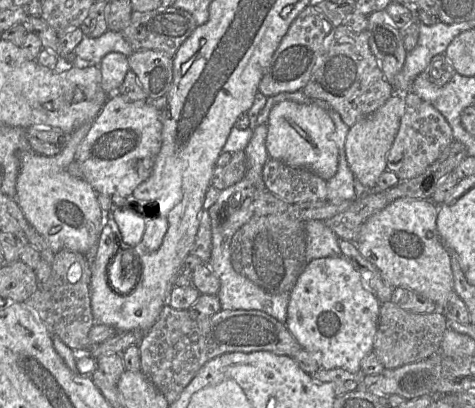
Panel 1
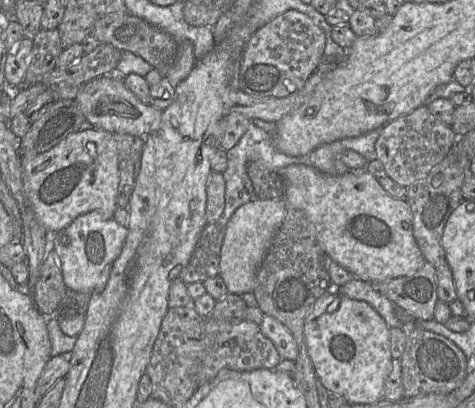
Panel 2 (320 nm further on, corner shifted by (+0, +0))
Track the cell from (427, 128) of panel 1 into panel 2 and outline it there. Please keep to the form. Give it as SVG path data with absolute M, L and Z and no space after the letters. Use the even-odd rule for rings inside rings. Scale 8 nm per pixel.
M421 106L383 126L375 144L375 151L386 173L407 188L425 178L446 157L457 138L450 126L432 115L428 106Z

